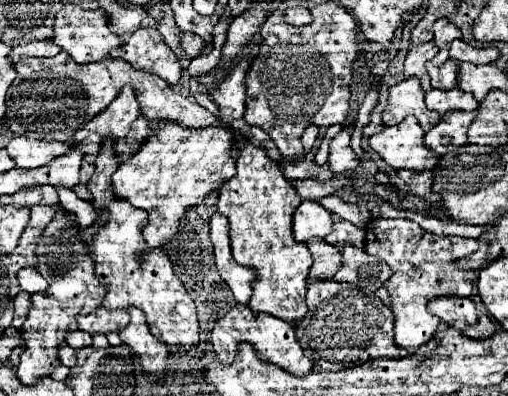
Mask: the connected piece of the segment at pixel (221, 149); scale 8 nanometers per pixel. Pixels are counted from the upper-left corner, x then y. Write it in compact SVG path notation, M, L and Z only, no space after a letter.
M243 57L235 67L231 67L231 73L221 77L215 87L207 91L219 109L219 125L209 129L185 129L183 125L161 121L151 129L151 135L143 141L141 149L127 161L119 163L119 169L113 173L111 183L115 195L127 199L133 207L149 211L149 225L143 229L147 249L167 247L171 237L177 233L179 219L185 211L203 203L207 193L217 191L237 173L233 157L233 145L237 145L237 141L231 123L241 119L245 113L245 73L249 63L251 57Z

